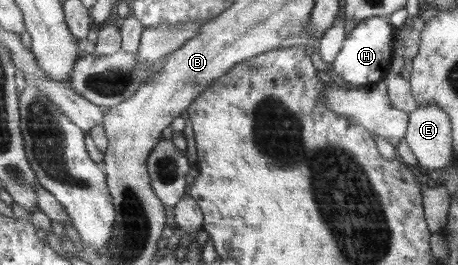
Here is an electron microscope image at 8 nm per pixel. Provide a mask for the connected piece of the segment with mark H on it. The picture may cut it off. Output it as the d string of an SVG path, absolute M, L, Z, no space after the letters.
M369 17L355 23L354 28L344 37L341 48L331 63L333 72L341 80L344 80L351 87L367 85L369 82L382 80L389 71L389 62L392 58L392 35L391 25L388 23L388 17Z

